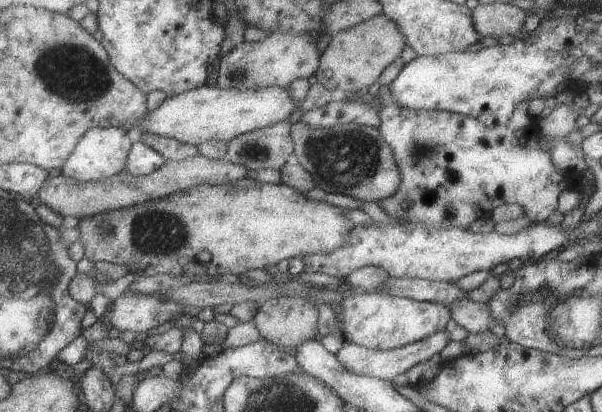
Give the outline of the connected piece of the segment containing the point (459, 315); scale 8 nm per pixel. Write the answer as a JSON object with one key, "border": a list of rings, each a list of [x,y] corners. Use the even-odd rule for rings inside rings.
{"border":[[[463,297],[451,305],[445,305],[445,307],[449,311],[450,319],[453,319],[468,333],[481,333],[494,325],[487,305],[482,302],[475,302]]]}

